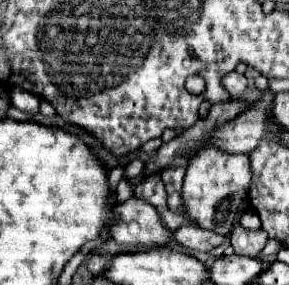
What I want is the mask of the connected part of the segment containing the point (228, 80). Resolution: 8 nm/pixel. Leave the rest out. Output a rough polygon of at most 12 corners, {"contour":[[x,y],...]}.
{"contour":[[229,72],[221,78],[231,98],[239,98],[247,88],[243,74]]}

